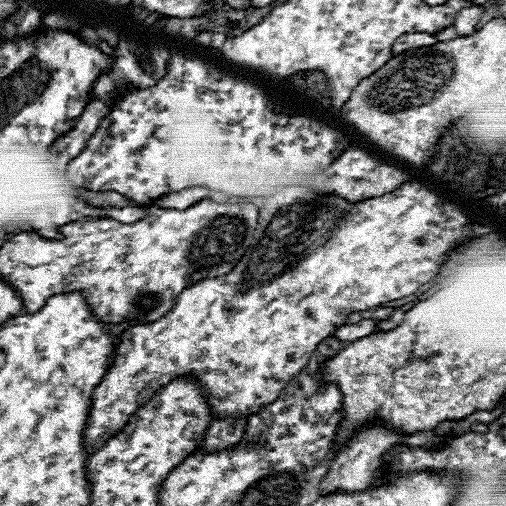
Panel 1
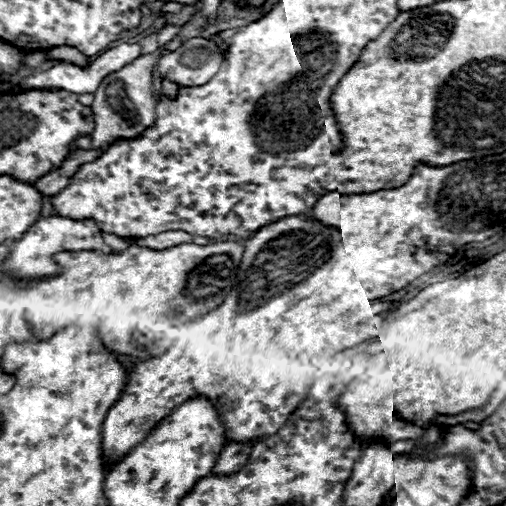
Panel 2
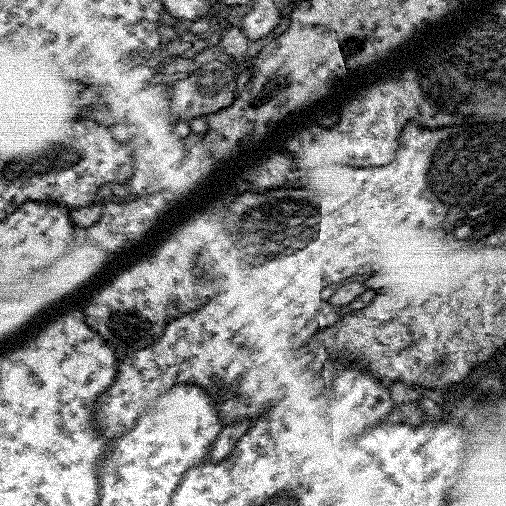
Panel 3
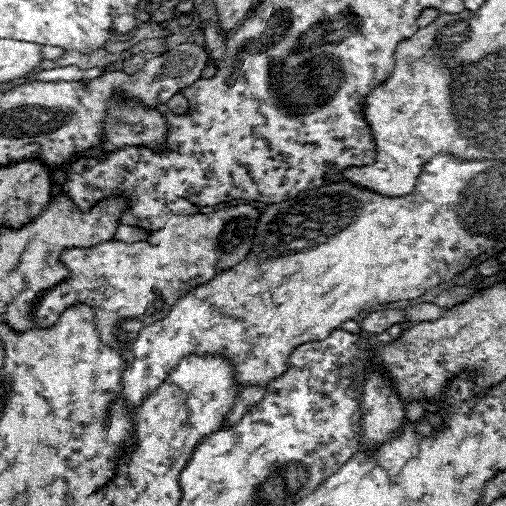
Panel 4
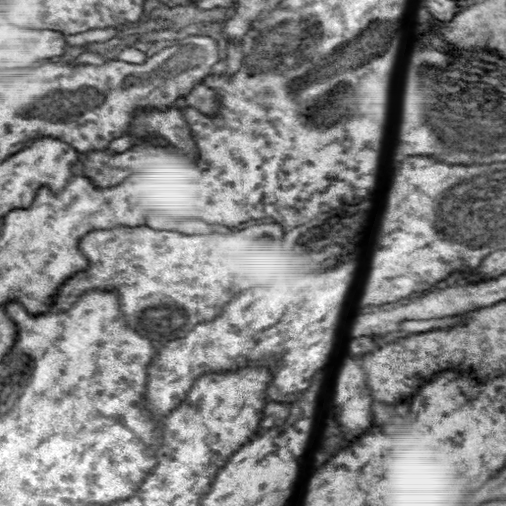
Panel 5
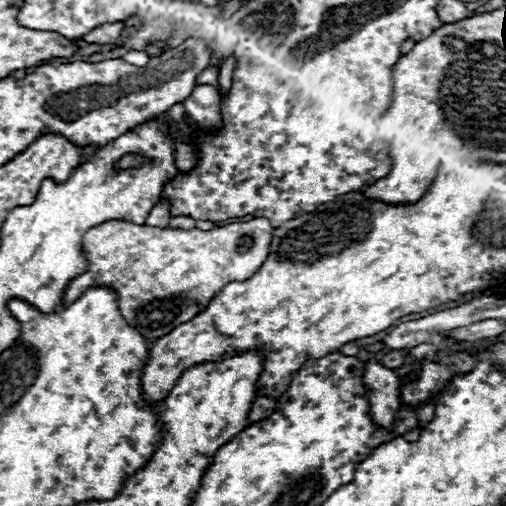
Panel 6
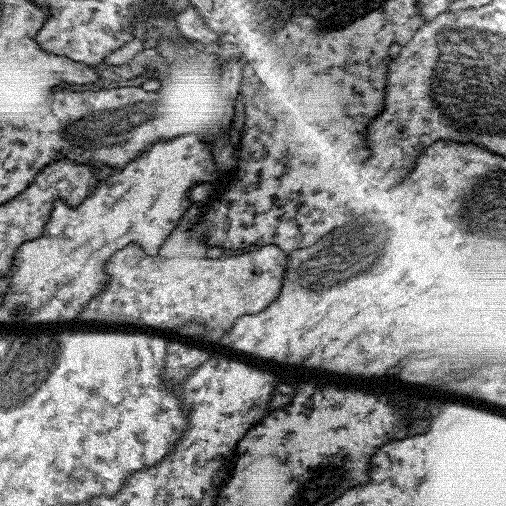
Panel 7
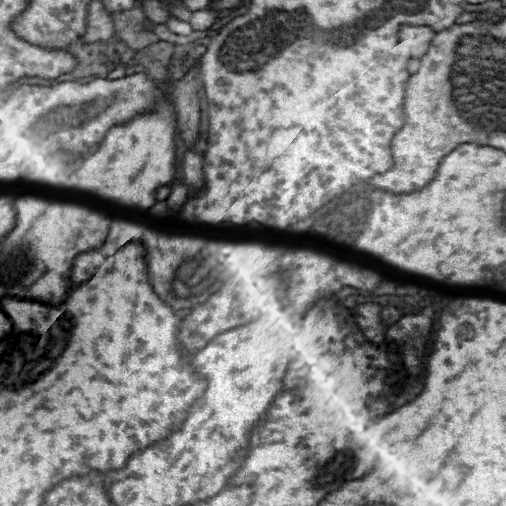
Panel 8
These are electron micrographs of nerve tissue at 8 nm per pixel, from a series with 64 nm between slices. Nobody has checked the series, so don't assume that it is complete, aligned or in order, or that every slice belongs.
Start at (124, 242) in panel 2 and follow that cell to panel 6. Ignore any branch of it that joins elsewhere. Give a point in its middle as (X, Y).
(159, 217)

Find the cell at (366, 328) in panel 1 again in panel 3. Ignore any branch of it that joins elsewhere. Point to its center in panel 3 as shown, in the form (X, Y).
(348, 294)

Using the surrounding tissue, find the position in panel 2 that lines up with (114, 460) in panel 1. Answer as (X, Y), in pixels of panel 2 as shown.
(120, 488)

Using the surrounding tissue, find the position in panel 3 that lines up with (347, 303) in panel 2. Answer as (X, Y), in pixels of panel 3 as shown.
(333, 243)

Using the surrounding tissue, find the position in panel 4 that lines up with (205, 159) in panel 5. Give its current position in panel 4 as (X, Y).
(183, 169)

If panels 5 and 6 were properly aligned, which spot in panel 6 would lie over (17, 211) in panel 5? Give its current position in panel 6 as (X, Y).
(17, 212)

